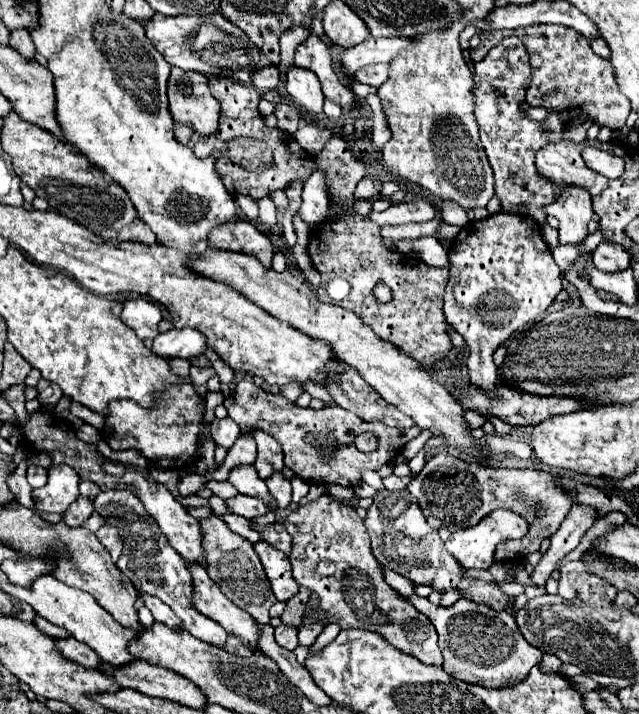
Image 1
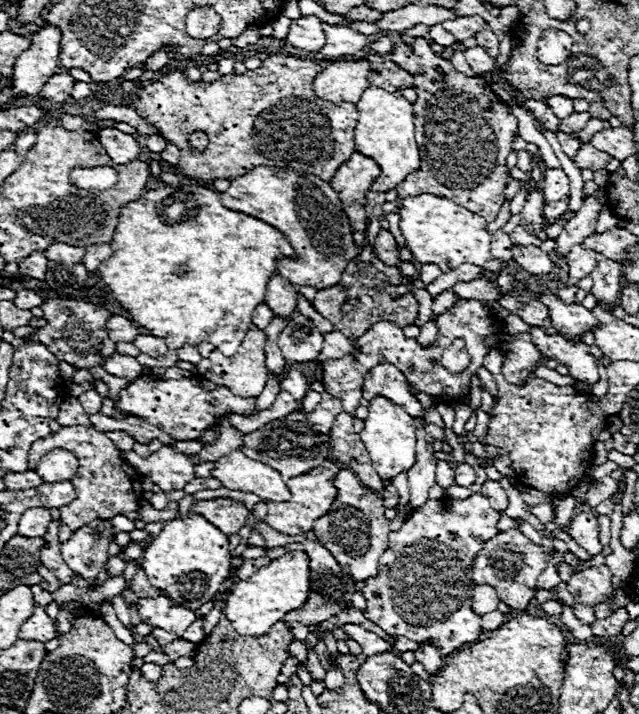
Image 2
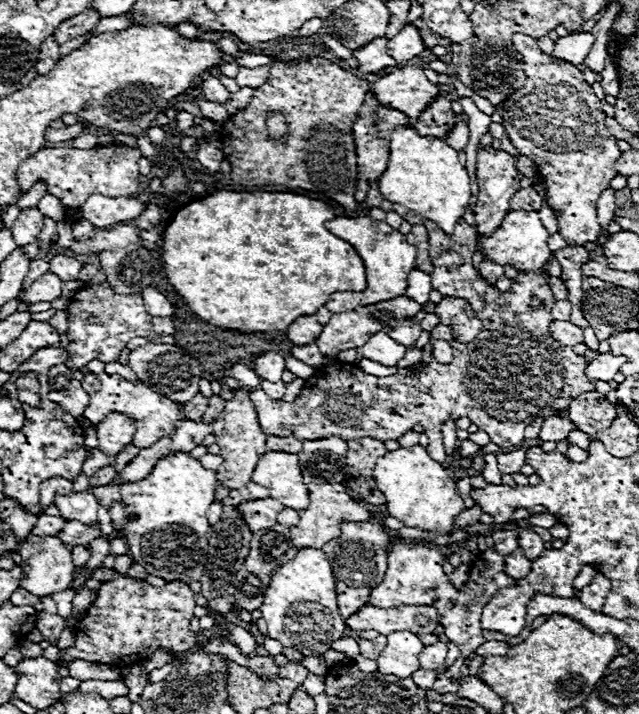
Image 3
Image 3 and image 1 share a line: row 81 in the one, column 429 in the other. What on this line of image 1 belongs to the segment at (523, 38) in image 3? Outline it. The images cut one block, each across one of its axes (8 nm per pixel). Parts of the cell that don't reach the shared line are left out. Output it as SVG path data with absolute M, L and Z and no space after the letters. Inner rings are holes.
M380 490L374 496L372 506L368 508L368 516L364 520L368 534L372 538L372 552L374 558L384 566L390 568L414 584L428 584L434 586L440 592L446 592L450 588L466 590L468 598L480 604L488 604L496 610L502 610L508 604L508 596L500 592L496 586L490 582L482 580L466 580L462 574L464 570L458 566L458 562L444 550L444 544L438 536L438 530L430 528L416 498L410 496L408 490Z

